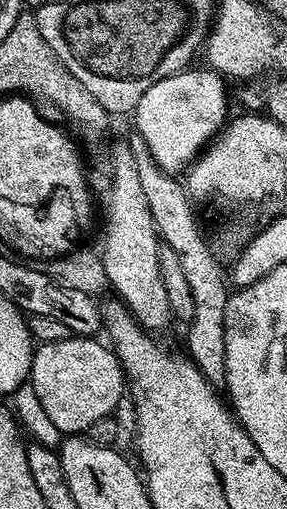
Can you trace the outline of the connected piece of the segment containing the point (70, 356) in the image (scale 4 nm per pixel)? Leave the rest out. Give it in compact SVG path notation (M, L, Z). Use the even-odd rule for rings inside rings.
M70 336L54 343L40 343L35 346L32 355L32 371L30 383L34 391L38 391L38 399L46 415L58 427L61 435L80 435L90 427L90 423L98 423L98 419L111 417L117 411L116 404L120 396L126 393L126 378L120 367L120 360L103 340L91 337Z

